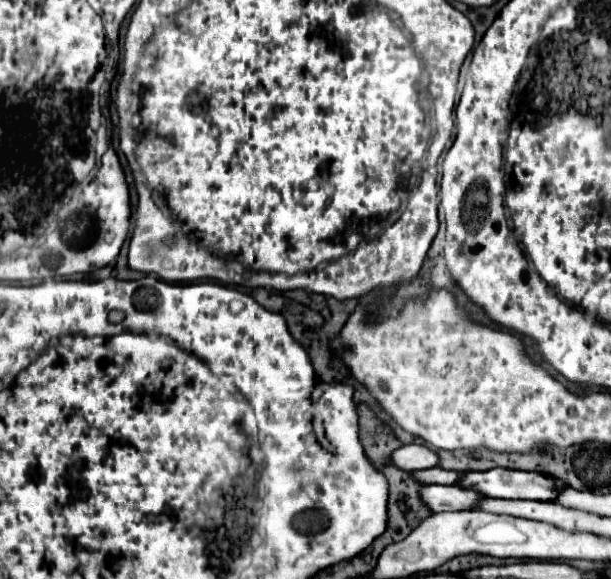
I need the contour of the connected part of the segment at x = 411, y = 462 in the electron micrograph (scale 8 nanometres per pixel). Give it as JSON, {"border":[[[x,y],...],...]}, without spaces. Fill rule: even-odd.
{"border":[[[403,445],[401,449],[397,449],[391,457],[393,465],[405,469],[405,471],[417,471],[417,469],[431,469],[437,467],[437,451],[425,447],[425,445]]]}

